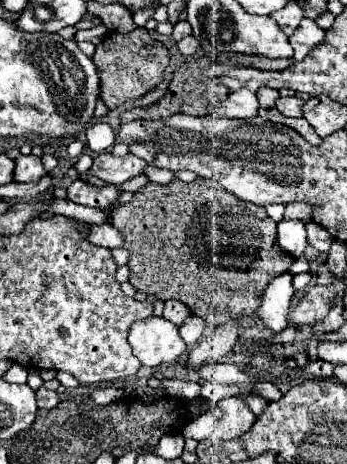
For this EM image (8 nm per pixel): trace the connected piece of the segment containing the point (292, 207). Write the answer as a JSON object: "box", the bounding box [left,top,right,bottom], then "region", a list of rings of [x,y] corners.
{"box":[284,203,312,223],"region":[[[288,203],[284,211],[284,219],[298,219],[308,223],[312,219],[312,207],[308,203]]]}

